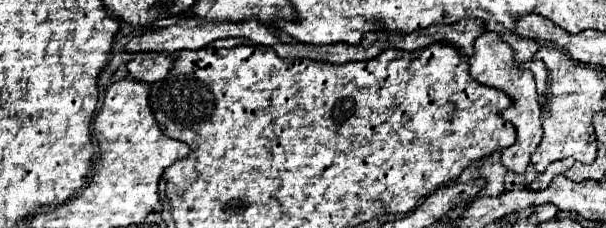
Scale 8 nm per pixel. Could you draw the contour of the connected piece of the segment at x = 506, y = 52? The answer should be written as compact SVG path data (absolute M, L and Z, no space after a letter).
M483 32L475 44L475 54L469 58L469 74L473 80L477 80L479 84L485 84L485 86L493 86L501 92L505 92L509 98L511 98L511 106L505 108L501 112L501 118L503 120L509 120L515 130L517 130L517 140L511 148L503 150L503 156L501 156L501 162L521 174L525 172L525 168L529 166L529 160L531 160L531 152L539 146L539 140L543 136L543 128L541 128L541 110L539 110L539 102L537 102L537 90L535 90L535 80L533 80L533 74L529 70L523 70L515 60L513 60L513 50L509 48L507 42L503 42L499 38L499 34L495 32Z

